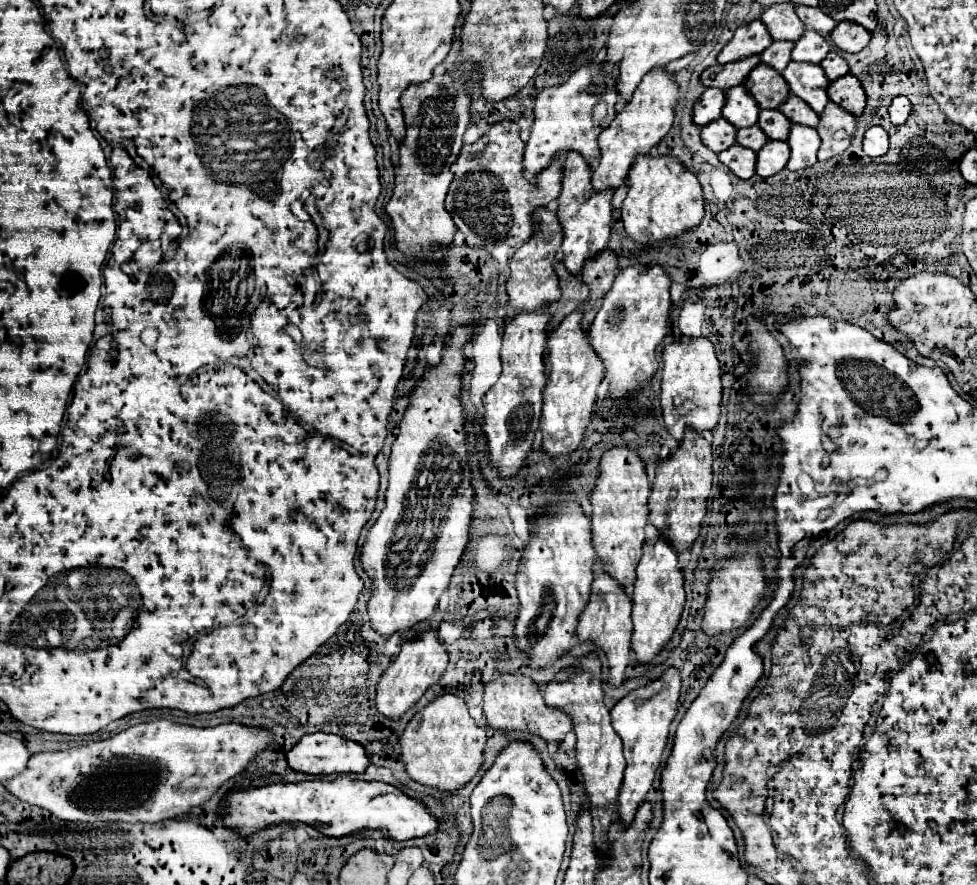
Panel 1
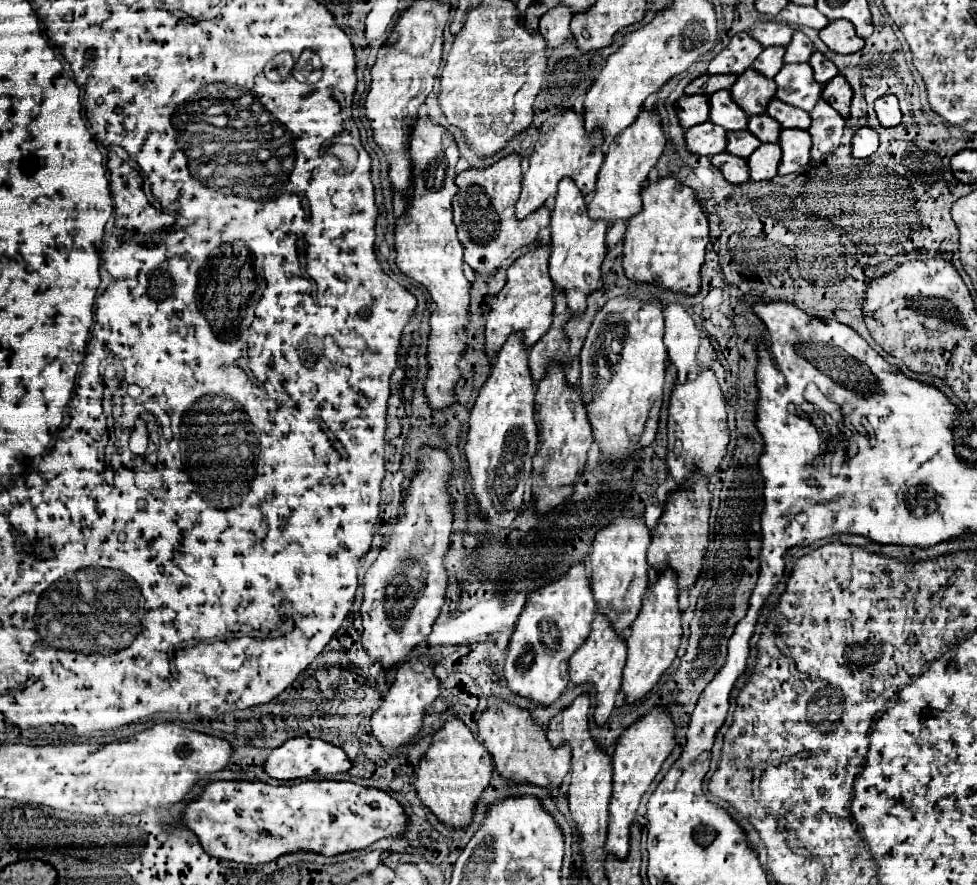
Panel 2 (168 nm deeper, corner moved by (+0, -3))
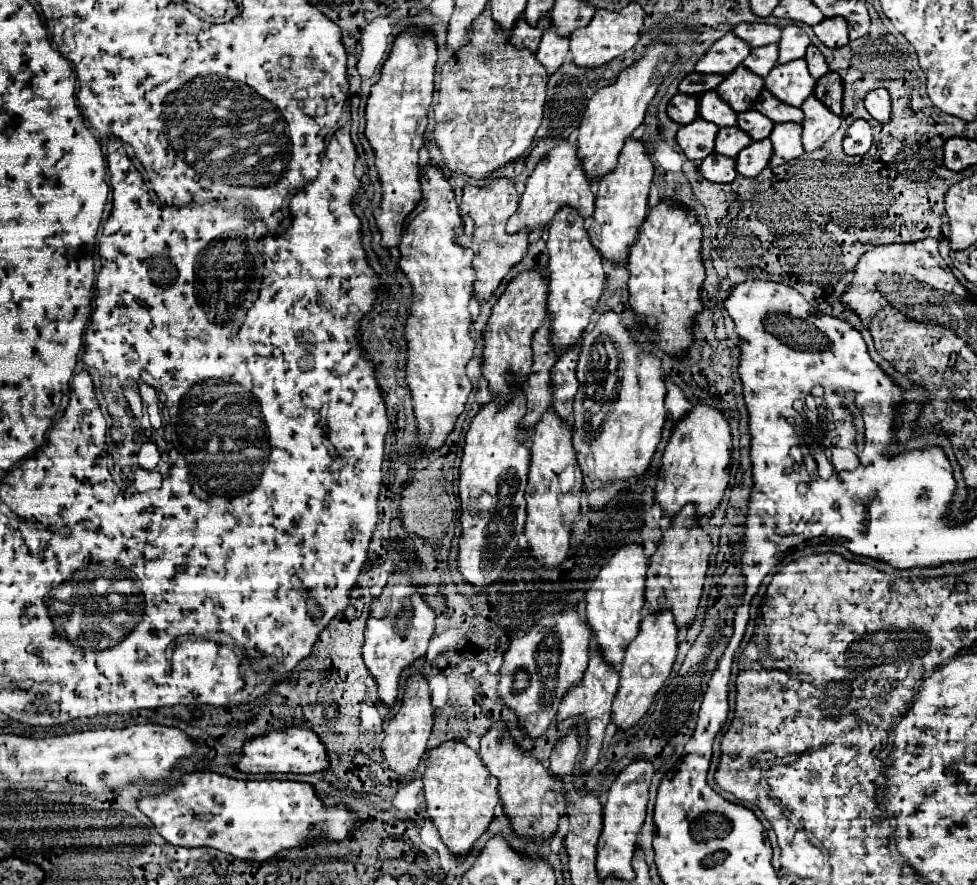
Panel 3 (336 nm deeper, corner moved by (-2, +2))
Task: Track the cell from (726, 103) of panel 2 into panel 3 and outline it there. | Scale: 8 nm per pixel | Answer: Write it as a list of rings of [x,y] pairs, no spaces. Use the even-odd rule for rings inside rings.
[[[714,89],[700,95],[698,115],[710,123],[716,123],[718,127],[736,125],[736,111],[728,103],[724,103],[724,99]]]

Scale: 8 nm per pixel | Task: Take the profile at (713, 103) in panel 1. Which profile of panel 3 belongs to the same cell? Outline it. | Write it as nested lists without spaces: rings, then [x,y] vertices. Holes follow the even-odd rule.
[[[678,93],[668,103],[668,115],[678,125],[688,125],[698,117],[698,97]]]

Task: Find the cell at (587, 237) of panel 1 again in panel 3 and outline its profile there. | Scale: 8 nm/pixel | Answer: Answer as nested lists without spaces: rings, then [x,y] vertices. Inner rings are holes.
[[[570,205],[560,207],[550,223],[548,247],[548,311],[552,313],[552,343],[556,347],[568,347],[580,341],[582,331],[588,327],[590,317],[602,295],[606,273],[602,269],[602,255],[592,245],[588,231],[584,229],[582,215]]]

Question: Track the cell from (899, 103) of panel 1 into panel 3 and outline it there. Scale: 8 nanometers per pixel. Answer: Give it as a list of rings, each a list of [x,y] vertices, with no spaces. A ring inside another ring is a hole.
[[[876,89],[866,95],[866,109],[878,123],[888,123],[892,115],[892,99],[886,89]]]

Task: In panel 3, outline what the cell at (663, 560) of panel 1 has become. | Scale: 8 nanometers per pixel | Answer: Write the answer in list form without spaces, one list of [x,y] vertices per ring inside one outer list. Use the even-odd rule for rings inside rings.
[[[668,609],[658,611],[654,615],[646,615],[640,623],[638,637],[626,649],[626,657],[620,669],[620,687],[612,705],[612,721],[620,729],[632,727],[648,711],[650,703],[654,701],[654,695],[658,693],[658,689],[664,685],[664,681],[672,671],[676,651],[678,651],[678,625],[674,621],[674,615]]]

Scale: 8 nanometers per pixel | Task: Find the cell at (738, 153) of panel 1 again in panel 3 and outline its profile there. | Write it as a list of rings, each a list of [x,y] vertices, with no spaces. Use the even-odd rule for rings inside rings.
[[[712,153],[700,163],[700,173],[714,183],[730,183],[736,177],[736,159],[728,155]]]

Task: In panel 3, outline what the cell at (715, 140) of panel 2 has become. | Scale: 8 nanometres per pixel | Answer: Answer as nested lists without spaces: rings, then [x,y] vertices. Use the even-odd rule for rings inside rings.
[[[696,119],[690,125],[682,125],[678,129],[676,141],[688,159],[702,161],[710,153],[714,153],[718,131],[720,131],[720,127],[716,127],[714,123]]]

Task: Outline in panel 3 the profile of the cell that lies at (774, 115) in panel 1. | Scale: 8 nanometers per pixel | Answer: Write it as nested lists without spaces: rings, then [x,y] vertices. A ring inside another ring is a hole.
[[[742,111],[738,113],[738,123],[742,127],[742,131],[746,131],[754,141],[760,141],[764,137],[768,137],[774,129],[774,123],[770,119],[766,119],[766,115],[758,113],[758,111]]]

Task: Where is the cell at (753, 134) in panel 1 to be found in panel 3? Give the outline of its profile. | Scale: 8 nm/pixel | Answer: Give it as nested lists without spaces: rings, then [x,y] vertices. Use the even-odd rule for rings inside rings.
[[[722,127],[720,135],[716,137],[716,153],[736,157],[750,143],[752,143],[752,137],[744,133],[740,127]]]

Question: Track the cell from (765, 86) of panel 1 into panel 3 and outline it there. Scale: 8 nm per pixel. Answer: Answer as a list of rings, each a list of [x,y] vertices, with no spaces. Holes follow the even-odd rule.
[[[744,65],[736,67],[736,71],[732,71],[730,75],[726,75],[724,83],[720,83],[716,87],[716,91],[722,95],[722,99],[736,113],[754,109],[756,99],[758,99],[758,95],[760,95],[762,89],[764,89],[764,79],[758,77],[758,75],[754,75]]]

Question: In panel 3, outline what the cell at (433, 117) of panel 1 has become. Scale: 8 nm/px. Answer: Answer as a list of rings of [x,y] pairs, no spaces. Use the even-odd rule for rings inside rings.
[[[430,163],[424,165],[420,171],[420,185],[422,201],[412,215],[406,217],[402,241],[398,245],[398,267],[414,287],[414,301],[406,321],[406,381],[414,399],[420,439],[430,449],[438,449],[452,431],[458,415],[464,411],[466,399],[472,391],[464,367],[474,355],[474,339],[470,337],[472,319],[468,311],[474,283],[474,253],[456,243],[462,235],[462,219],[458,215],[454,189],[442,173],[442,167]]]

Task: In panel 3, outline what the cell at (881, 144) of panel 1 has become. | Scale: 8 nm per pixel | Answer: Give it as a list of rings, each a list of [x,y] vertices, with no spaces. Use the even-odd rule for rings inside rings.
[[[856,119],[844,137],[846,155],[864,155],[872,147],[872,125],[864,119]]]

